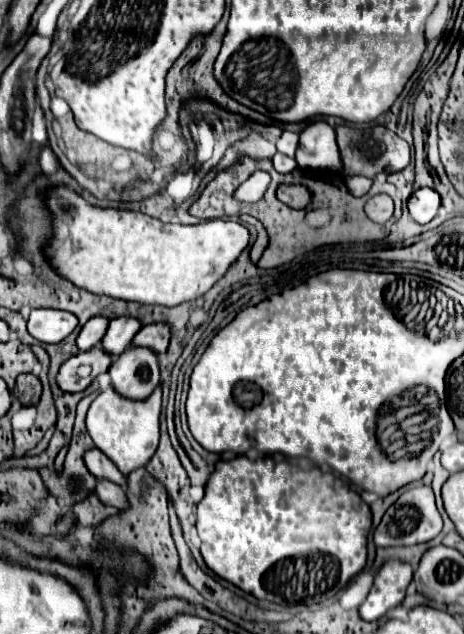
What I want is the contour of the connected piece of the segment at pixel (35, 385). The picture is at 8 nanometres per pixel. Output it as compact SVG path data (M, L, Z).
M21 374L17 378L17 398L23 402L23 404L33 404L39 400L41 396L41 382L37 376L33 374Z

